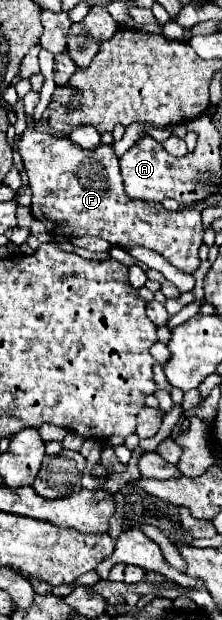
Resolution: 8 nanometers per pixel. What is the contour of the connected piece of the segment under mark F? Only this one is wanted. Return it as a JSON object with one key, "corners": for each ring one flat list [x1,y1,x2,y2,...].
{"corners":[[27,128,17,140,17,152,21,154,29,186,33,192,31,212,33,216,45,224,47,232,53,236,99,236,111,244,119,246,145,246,163,254,173,266,181,268,183,272,195,272,199,266,197,250,203,244,203,224,201,212,197,208,183,208,177,212,167,212,159,202,149,200,131,200,123,190,123,180,119,172,119,160,111,146,101,144,95,150,79,148,79,144,71,144,67,138,55,138,45,132,37,132,35,128]]}

